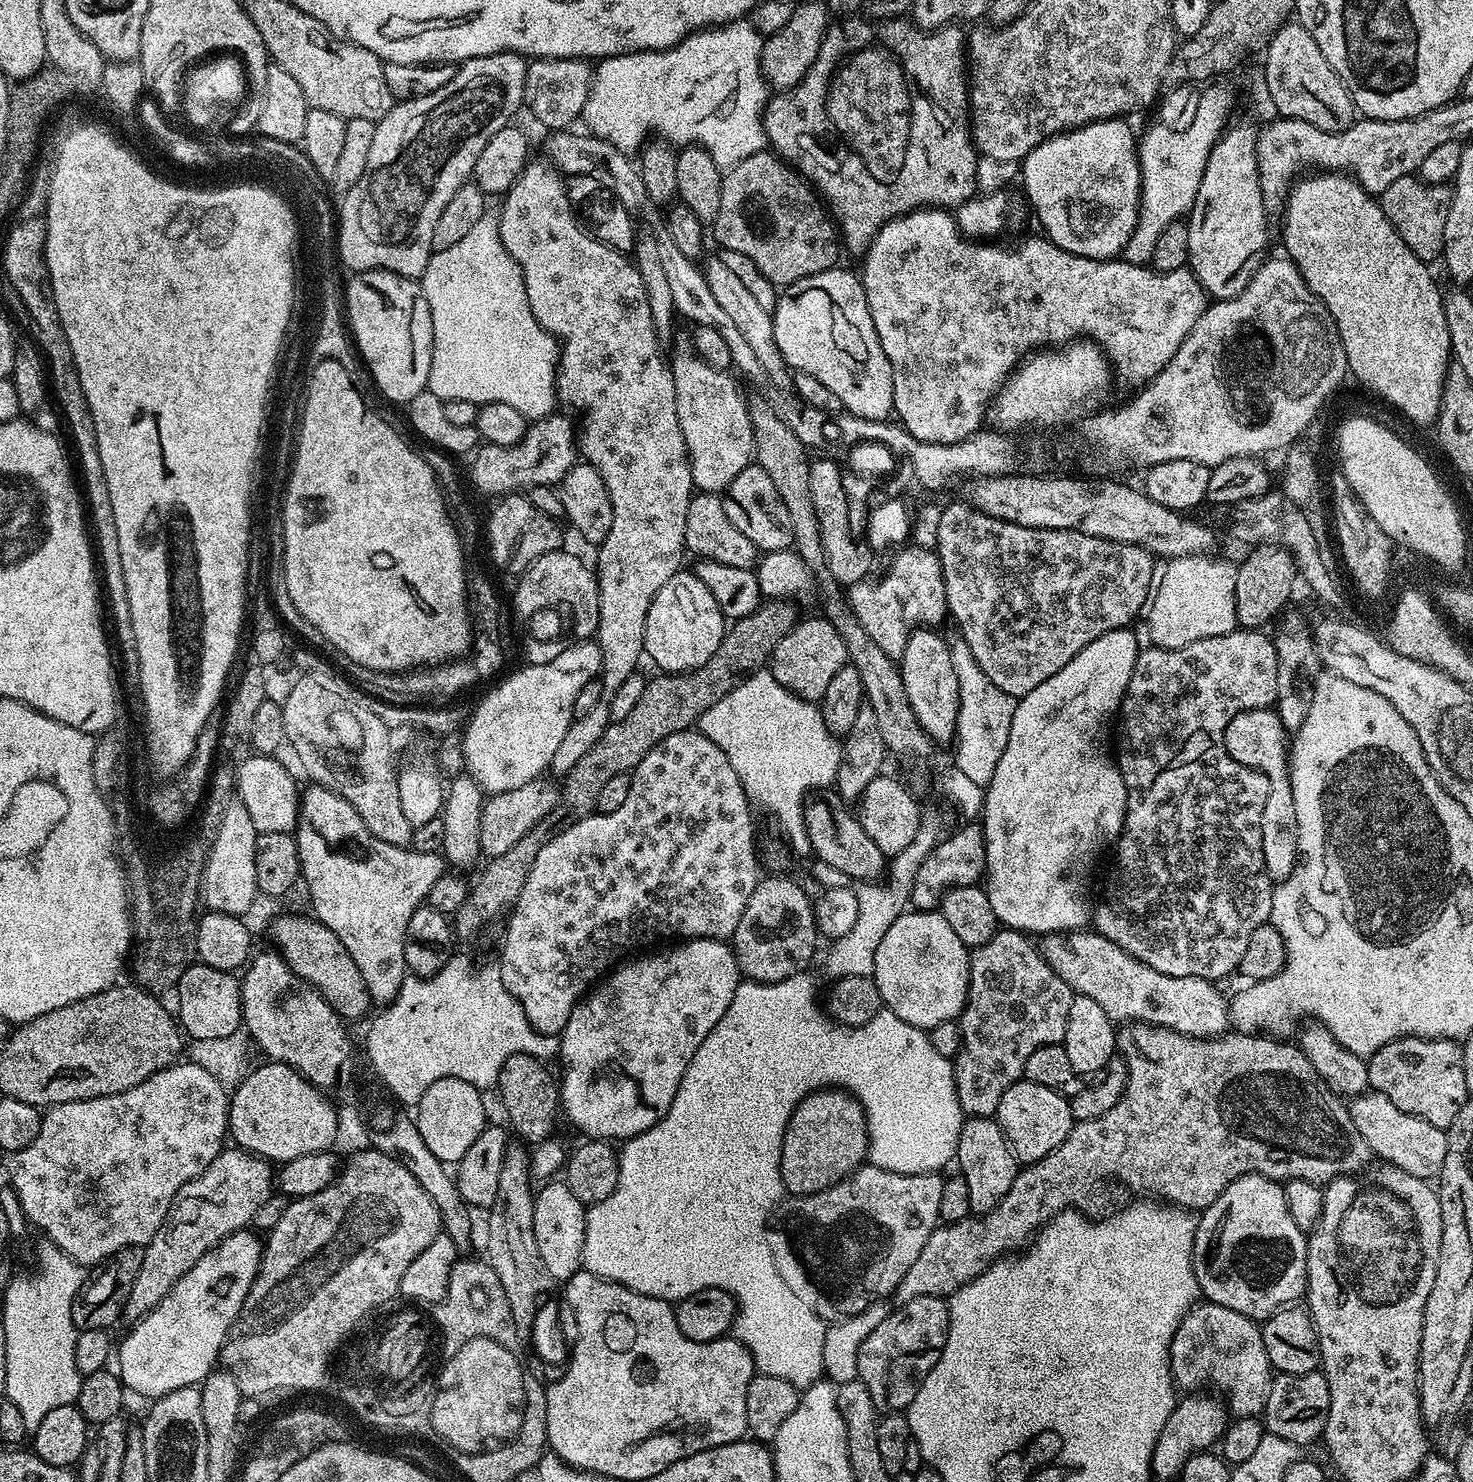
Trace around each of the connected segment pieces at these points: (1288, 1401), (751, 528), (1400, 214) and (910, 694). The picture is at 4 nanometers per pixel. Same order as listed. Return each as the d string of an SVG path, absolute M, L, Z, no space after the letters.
M1317 1370L1310 1374L1286 1374L1281 1372L1273 1375L1268 1385L1268 1397L1262 1413L1262 1423L1267 1435L1286 1438L1286 1442L1303 1446L1312 1444L1324 1435L1326 1418L1330 1414L1330 1386L1326 1382L1323 1371Z
M748 464L746 470L742 470L734 482L730 482L723 501L730 522L734 522L734 526L738 526L738 530L742 530L742 534L746 534L746 538L750 538L761 553L783 552L792 548L790 514L786 514L786 506L774 487L774 481L760 464Z
M1415 175L1406 178L1398 178L1398 182L1392 183L1378 198L1380 209L1390 218L1394 230L1414 250L1414 254L1425 262L1441 255L1446 234L1446 214L1450 210L1452 201L1451 187L1443 184L1426 184Z
M925 626L910 634L906 642L904 655L898 663L902 682L906 686L906 698L910 698L910 706L914 710L914 718L926 730L933 745L951 745L956 739L956 723L959 710L959 686L954 674L953 663L950 662L950 650L945 637L939 631Z

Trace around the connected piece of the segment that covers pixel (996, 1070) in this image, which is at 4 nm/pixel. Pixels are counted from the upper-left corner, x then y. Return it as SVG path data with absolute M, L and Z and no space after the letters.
M997 930L990 942L971 949L968 997L958 1021L960 1050L954 1059L956 1097L965 1117L995 1117L998 1102L1002 1102L1002 1094L1006 1094L1008 1085L1023 1077L1026 1058L1047 1044L1064 1043L1073 990L1054 974L1039 947L1028 940L1031 939L1022 932Z

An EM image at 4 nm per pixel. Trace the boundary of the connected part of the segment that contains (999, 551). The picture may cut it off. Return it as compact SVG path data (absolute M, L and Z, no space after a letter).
M967 502L961 504L944 504L940 509L941 521L938 522L937 544L934 549L937 556L940 557L942 574L944 575L944 585L946 586L946 602L948 603L948 616L956 619L955 627L962 634L970 646L971 653L977 659L978 666L986 678L998 686L999 690L1017 698L1030 694L1034 686L1042 686L1046 678L1053 674L1058 674L1074 654L1078 654L1090 642L1102 638L1102 634L1113 632L1119 628L1129 627L1136 615L1145 611L1150 597L1148 591L1151 586L1151 574L1154 567L1154 557L1152 553L1146 551L1142 546L1133 544L1119 544L1106 538L1094 538L1090 534L1081 532L1071 532L1070 530L1050 530L1049 528L1027 528L1018 526L1014 522L1006 522L994 518L985 512L979 512Z

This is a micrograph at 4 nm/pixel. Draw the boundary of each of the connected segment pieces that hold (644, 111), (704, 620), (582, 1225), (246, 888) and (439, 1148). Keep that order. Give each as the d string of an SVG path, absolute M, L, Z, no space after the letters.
M743 19L733 20L732 23L723 26L701 28L699 32L691 32L685 40L678 42L673 48L667 48L666 50L631 52L630 54L622 54L621 56L608 56L595 65L592 74L592 85L584 103L583 123L588 123L588 127L586 128L591 135L610 142L612 146L627 154L639 153L649 137L655 134L659 139L667 140L673 146L699 146L705 148L710 154L710 158L714 158L717 166L722 170L730 169L738 162L742 162L742 158L750 158L750 154L758 154L765 151L766 148L764 106L770 99L770 88L765 81L763 72L760 70L760 55L762 54L764 42L765 37L756 32L754 26L749 24L747 19Z
M681 570L654 594L650 610L646 614L646 638L644 656L657 664L664 674L693 672L697 666L714 658L714 650L722 642L726 631L726 618L714 602L714 594L702 586L695 571Z
M553 1178L541 1183L535 1189L532 1197L534 1202L534 1243L538 1246L538 1258L542 1258L542 1266L550 1274L554 1282L567 1282L574 1273L582 1268L582 1242L586 1230L586 1205L570 1190L570 1186L564 1183L563 1179Z
M234 798L219 823L218 834L204 864L201 897L205 907L213 912L244 916L258 898L255 848L259 833L241 800Z
M442 1078L434 1082L416 1105L416 1128L430 1152L445 1164L456 1164L470 1150L471 1143L486 1127L486 1108L481 1089L458 1078Z

